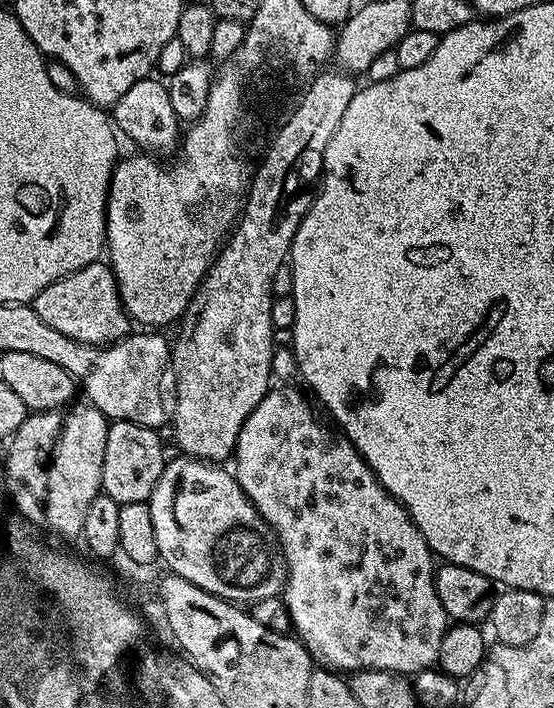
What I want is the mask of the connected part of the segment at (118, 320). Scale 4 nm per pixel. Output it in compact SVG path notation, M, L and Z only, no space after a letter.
M97 262L56 280L36 295L34 307L46 326L83 344L115 344L129 335L130 317L120 297L120 288L107 263Z

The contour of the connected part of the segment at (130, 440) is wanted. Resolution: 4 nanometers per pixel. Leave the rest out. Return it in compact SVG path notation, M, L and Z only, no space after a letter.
M113 420L109 423L106 458L102 462L100 483L103 495L114 498L114 502L120 505L146 502L151 498L166 463L164 448L160 445L160 435L157 429L138 426L134 422Z

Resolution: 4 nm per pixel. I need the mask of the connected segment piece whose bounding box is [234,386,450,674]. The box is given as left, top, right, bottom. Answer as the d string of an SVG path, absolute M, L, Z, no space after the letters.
M296 386L276 387L264 395L262 402L258 402L258 406L254 406L250 418L246 418L238 434L234 453L234 461L236 460L234 475L242 486L246 498L250 498L250 502L260 511L262 518L266 518L266 522L275 530L280 540L280 548L284 551L284 561L288 567L288 582L284 585L282 599L288 608L295 635L304 649L312 655L317 665L341 674L361 672L367 668L415 674L433 667L438 661L438 650L442 646L442 638L450 626L450 621L446 610L442 610L442 602L438 602L437 565L432 564L432 560L434 561L432 547L426 542L426 538L422 538L418 526L410 518L408 511L380 485L378 478L370 470L368 463L358 454L356 447L343 435L331 436L320 425L319 418L312 413L312 408L308 405L309 397L307 395L304 397L298 389L292 388Z

